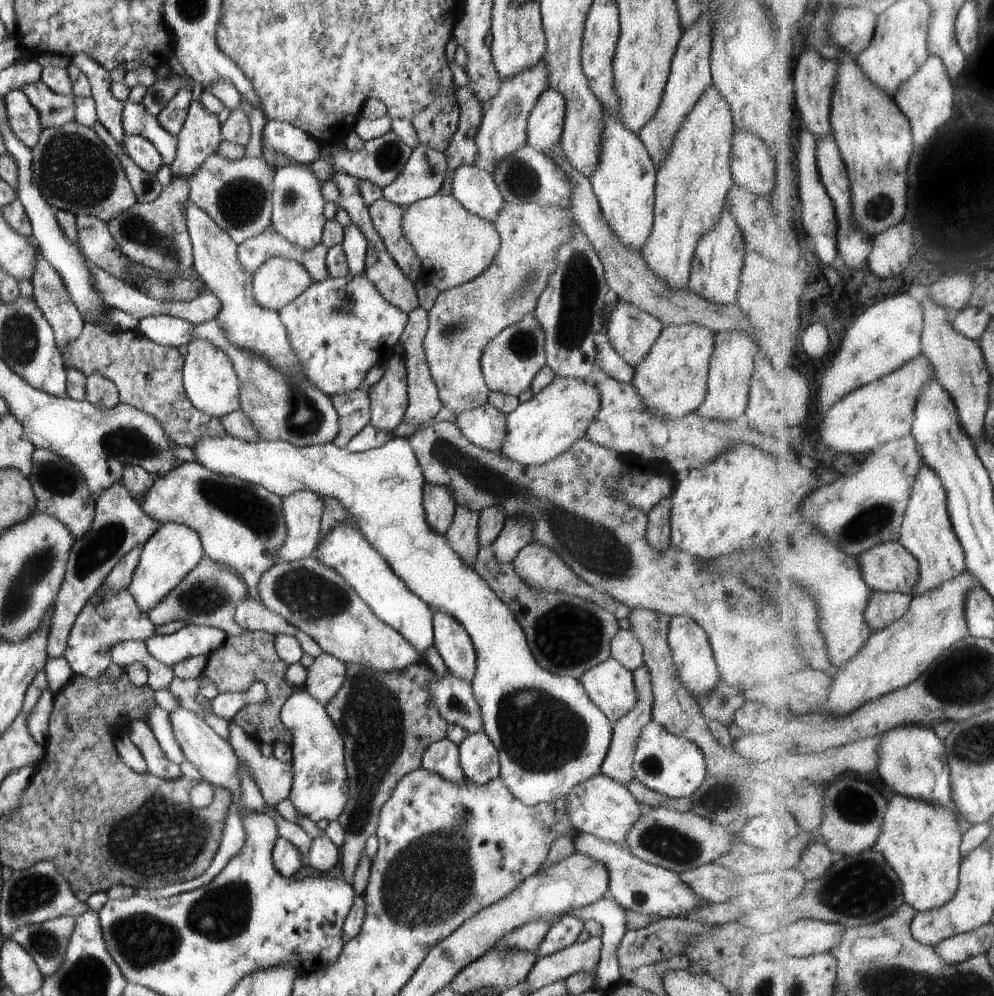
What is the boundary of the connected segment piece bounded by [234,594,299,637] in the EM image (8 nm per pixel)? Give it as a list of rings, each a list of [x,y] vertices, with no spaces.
[[[248,594],[237,605],[234,618],[238,626],[242,626],[245,631],[264,631],[274,637],[280,635],[294,637],[299,632],[297,626],[286,622],[282,616],[264,604],[254,601]]]

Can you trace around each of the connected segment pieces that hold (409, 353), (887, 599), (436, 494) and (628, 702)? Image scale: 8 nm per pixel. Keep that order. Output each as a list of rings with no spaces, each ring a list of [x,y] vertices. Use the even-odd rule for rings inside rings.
[[[418,306],[415,309],[412,309],[412,312],[409,312],[408,316],[408,324],[399,340],[399,344],[403,348],[403,359],[407,370],[408,395],[407,409],[402,417],[402,422],[404,422],[404,424],[412,424],[412,426],[420,426],[420,424],[430,422],[430,420],[440,412],[442,405],[423,347],[425,334],[427,333],[429,325],[427,310]]]
[[[875,591],[867,612],[873,632],[891,627],[911,611],[915,597],[908,593]]]
[[[425,483],[423,507],[429,525],[440,534],[445,534],[452,524],[457,504],[449,488]]]
[[[612,656],[588,669],[579,681],[589,699],[613,725],[637,703],[633,672]]]

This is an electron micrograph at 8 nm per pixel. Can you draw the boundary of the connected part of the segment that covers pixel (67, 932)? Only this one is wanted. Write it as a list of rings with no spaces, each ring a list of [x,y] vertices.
[[[58,917],[43,922],[42,924],[28,925],[21,927],[12,936],[11,940],[16,941],[24,947],[26,952],[36,961],[39,971],[44,979],[52,976],[53,973],[60,968],[64,960],[70,937],[75,929],[75,918],[72,917]]]

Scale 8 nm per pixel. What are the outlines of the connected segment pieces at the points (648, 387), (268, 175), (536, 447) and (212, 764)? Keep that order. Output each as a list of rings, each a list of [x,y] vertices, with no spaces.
[[[696,323],[662,325],[652,350],[634,367],[632,385],[651,413],[662,415],[663,419],[679,419],[699,410],[706,398],[714,335],[707,326]]]
[[[215,153],[206,158],[191,176],[189,200],[204,210],[237,245],[241,245],[245,240],[271,228],[275,170],[262,157],[243,156],[231,161]]]
[[[555,377],[539,394],[507,415],[507,434],[500,451],[527,467],[546,464],[564,454],[577,440],[586,438],[588,425],[600,409],[599,392],[593,379]]]
[[[180,705],[169,714],[176,740],[190,761],[203,776],[203,780],[216,787],[224,787],[233,796],[232,807],[239,803],[241,795],[240,779],[237,773],[239,759],[231,747],[231,743],[222,739],[201,716]]]

